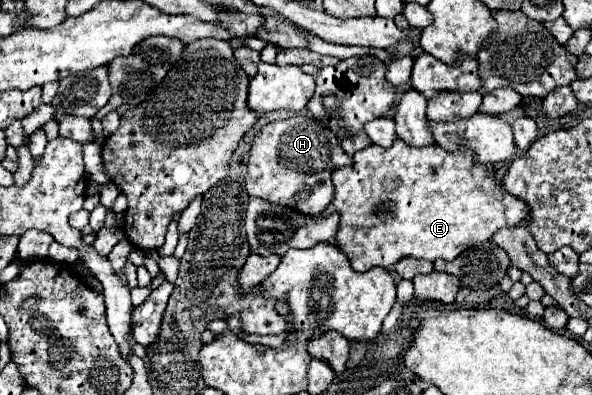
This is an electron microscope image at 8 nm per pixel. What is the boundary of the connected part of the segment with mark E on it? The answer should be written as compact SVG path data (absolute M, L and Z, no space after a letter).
M397 139L389 149L371 145L357 151L353 161L353 165L333 171L335 195L323 215L339 213L339 231L333 245L347 255L355 271L369 271L373 267L393 269L403 257L425 259L431 263L435 259L453 261L471 245L491 239L497 229L515 227L525 219L529 209L525 201L509 195L495 183L495 175L489 175L491 165L473 165L473 155L465 153L465 149L461 149L461 153L449 153L439 145L417 149Z

